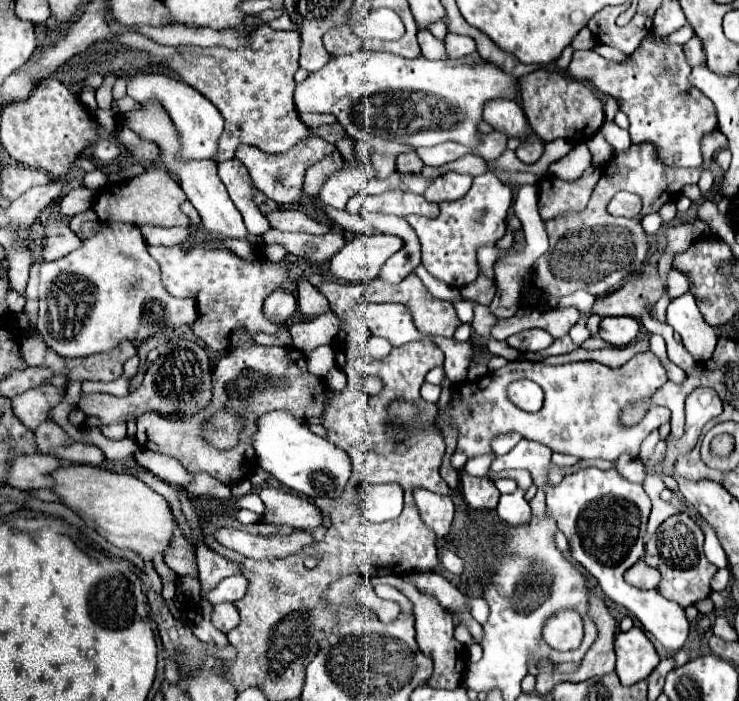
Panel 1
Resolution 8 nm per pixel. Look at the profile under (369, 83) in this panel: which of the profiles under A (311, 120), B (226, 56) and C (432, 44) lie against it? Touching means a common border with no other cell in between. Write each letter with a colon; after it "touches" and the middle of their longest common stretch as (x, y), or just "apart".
A: touches (320, 113)
B: touches (294, 100)
C: touches (434, 59)

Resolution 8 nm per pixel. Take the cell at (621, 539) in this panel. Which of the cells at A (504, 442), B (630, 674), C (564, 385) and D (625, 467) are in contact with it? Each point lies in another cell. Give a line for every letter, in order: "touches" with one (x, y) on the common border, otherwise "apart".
A: touches (510, 450)
B: touches (648, 634)
C: touches (538, 442)
D: touches (625, 477)

